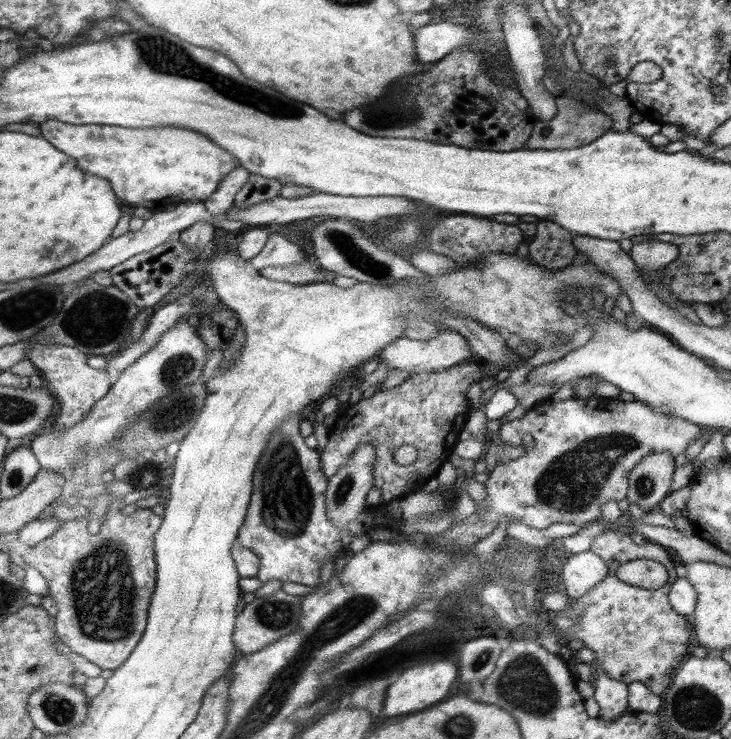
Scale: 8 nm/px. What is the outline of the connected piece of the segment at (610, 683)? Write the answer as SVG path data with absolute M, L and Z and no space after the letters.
M595 668L593 687L595 688L594 700L598 702L599 717L612 721L629 710L628 685L610 678L600 668Z

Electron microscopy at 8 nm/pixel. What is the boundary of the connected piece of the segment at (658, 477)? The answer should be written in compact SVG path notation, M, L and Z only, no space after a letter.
M669 452L647 454L630 473L629 502L638 504L646 513L658 509L668 496L675 469L674 456Z

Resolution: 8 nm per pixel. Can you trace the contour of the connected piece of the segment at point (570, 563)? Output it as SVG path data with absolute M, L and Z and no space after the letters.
M590 550L571 555L562 571L567 595L574 599L584 596L602 583L607 572L607 564Z

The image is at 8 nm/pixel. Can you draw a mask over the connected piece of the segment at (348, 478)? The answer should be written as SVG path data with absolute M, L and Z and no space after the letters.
M360 444L354 454L342 465L334 476L329 478L325 492L325 505L328 518L334 527L342 530L344 525L350 524L360 511L366 507L366 495L373 486L373 466L376 452L370 444Z

